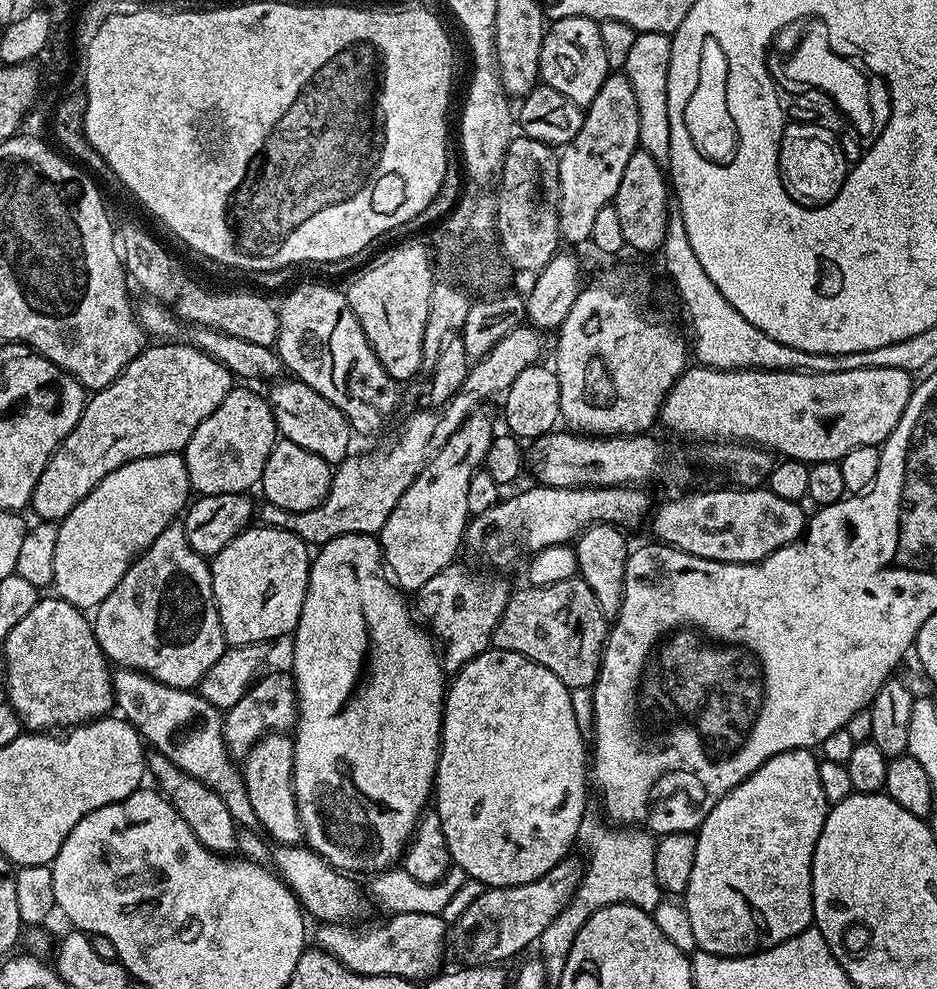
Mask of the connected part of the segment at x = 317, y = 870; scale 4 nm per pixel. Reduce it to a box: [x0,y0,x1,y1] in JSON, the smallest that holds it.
[270,844,374,924]

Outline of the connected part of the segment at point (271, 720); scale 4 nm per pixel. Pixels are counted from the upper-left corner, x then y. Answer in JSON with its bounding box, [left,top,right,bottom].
[223,671,296,758]

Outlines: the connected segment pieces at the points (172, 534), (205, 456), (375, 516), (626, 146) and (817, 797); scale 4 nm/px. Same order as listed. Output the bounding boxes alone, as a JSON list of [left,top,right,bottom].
[[94,522,226,689],[182,387,278,496],[259,326,541,546],[556,74,638,244],[682,748,830,956]]

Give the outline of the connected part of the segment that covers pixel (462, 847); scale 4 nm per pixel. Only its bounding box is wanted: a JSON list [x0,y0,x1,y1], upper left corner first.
[434,647,590,888]

